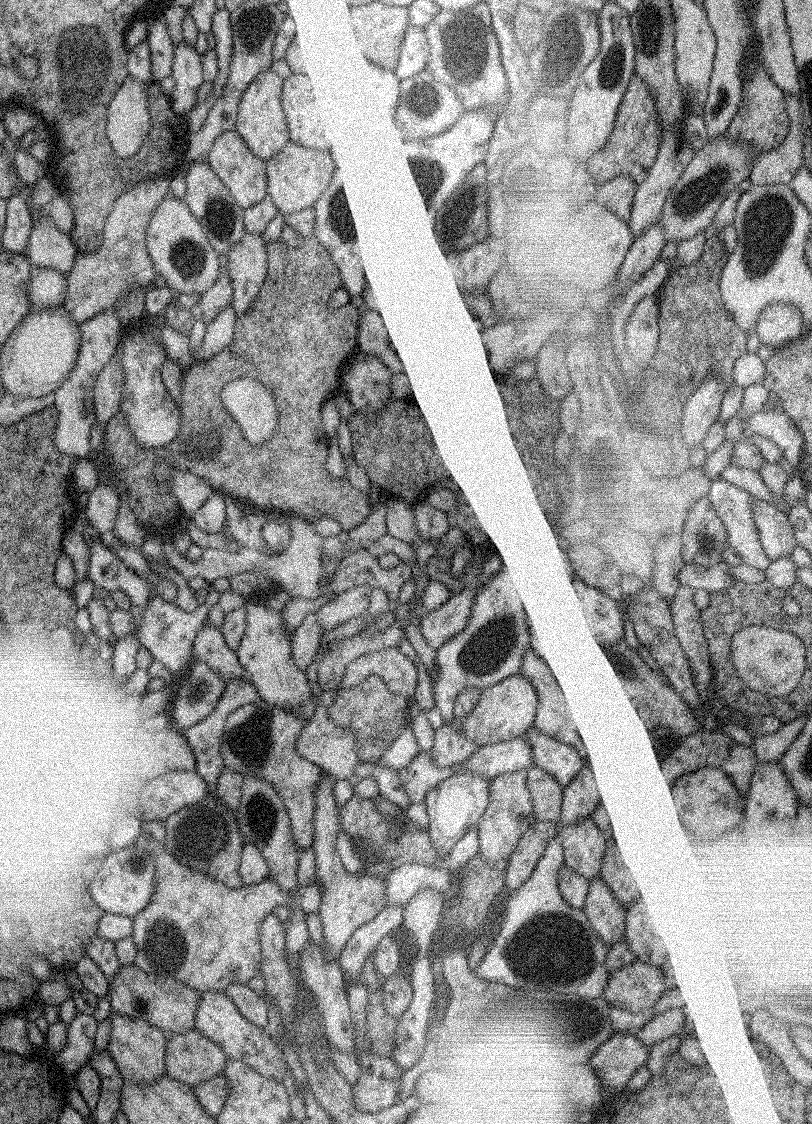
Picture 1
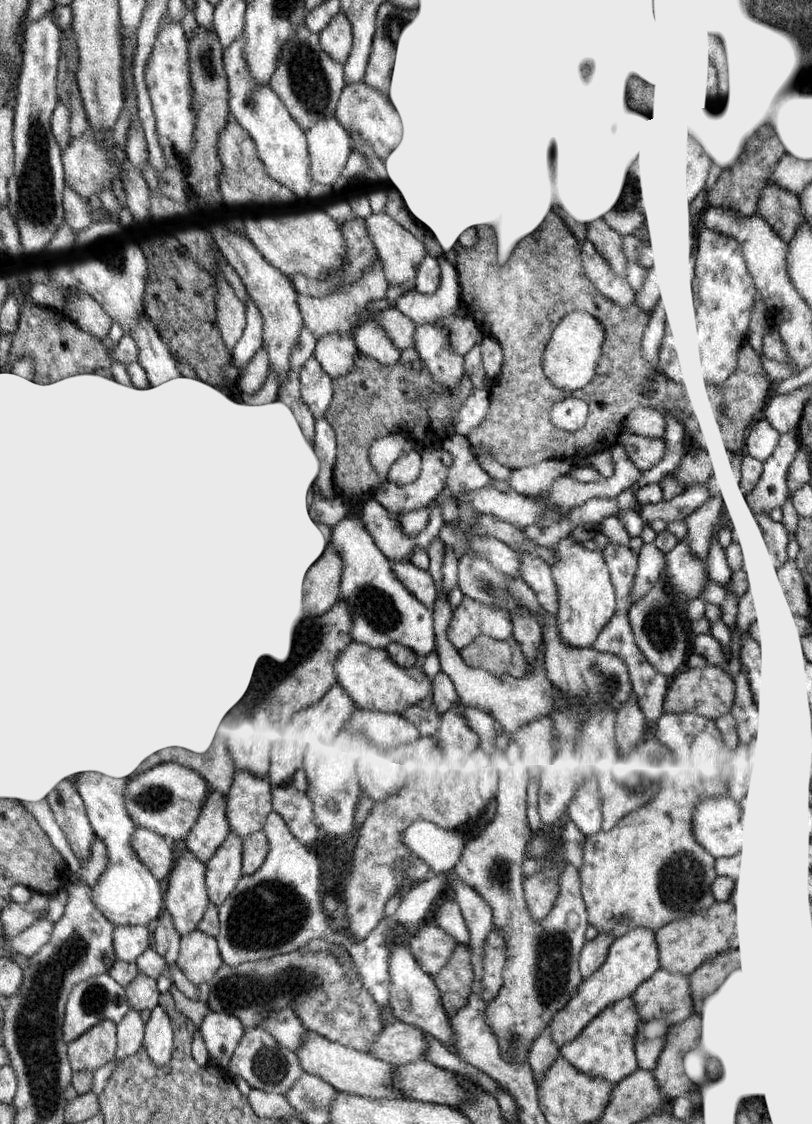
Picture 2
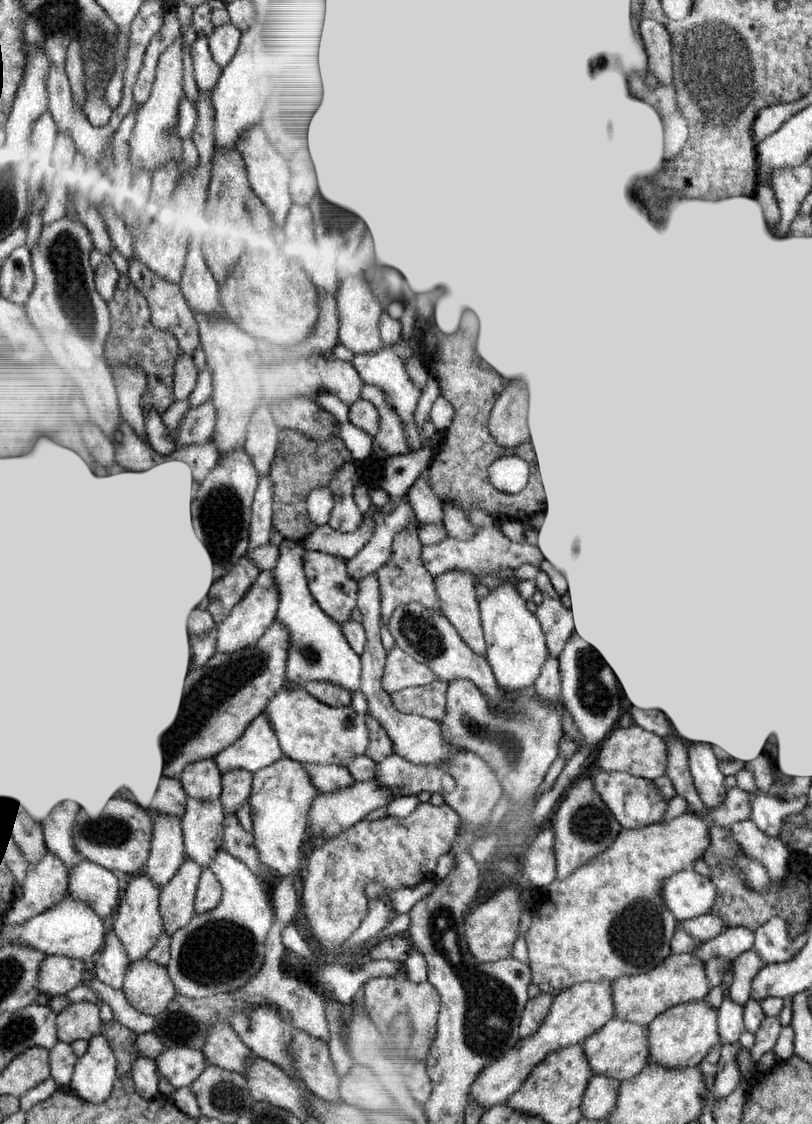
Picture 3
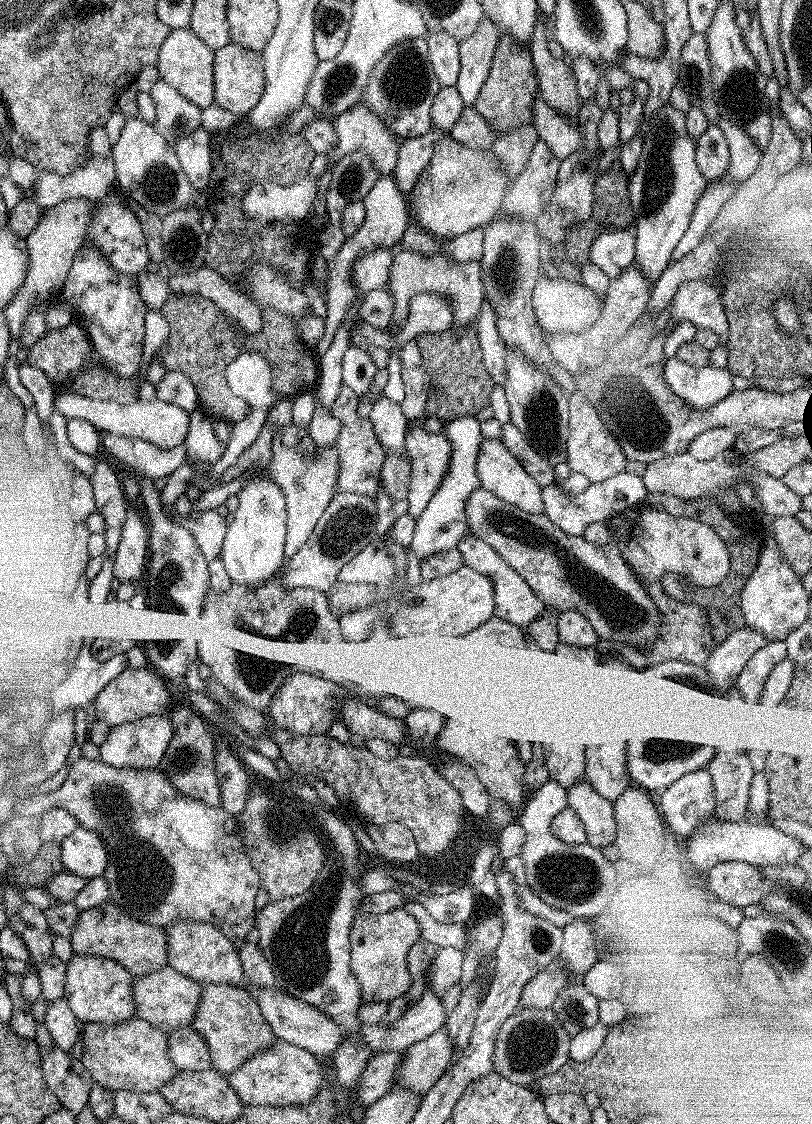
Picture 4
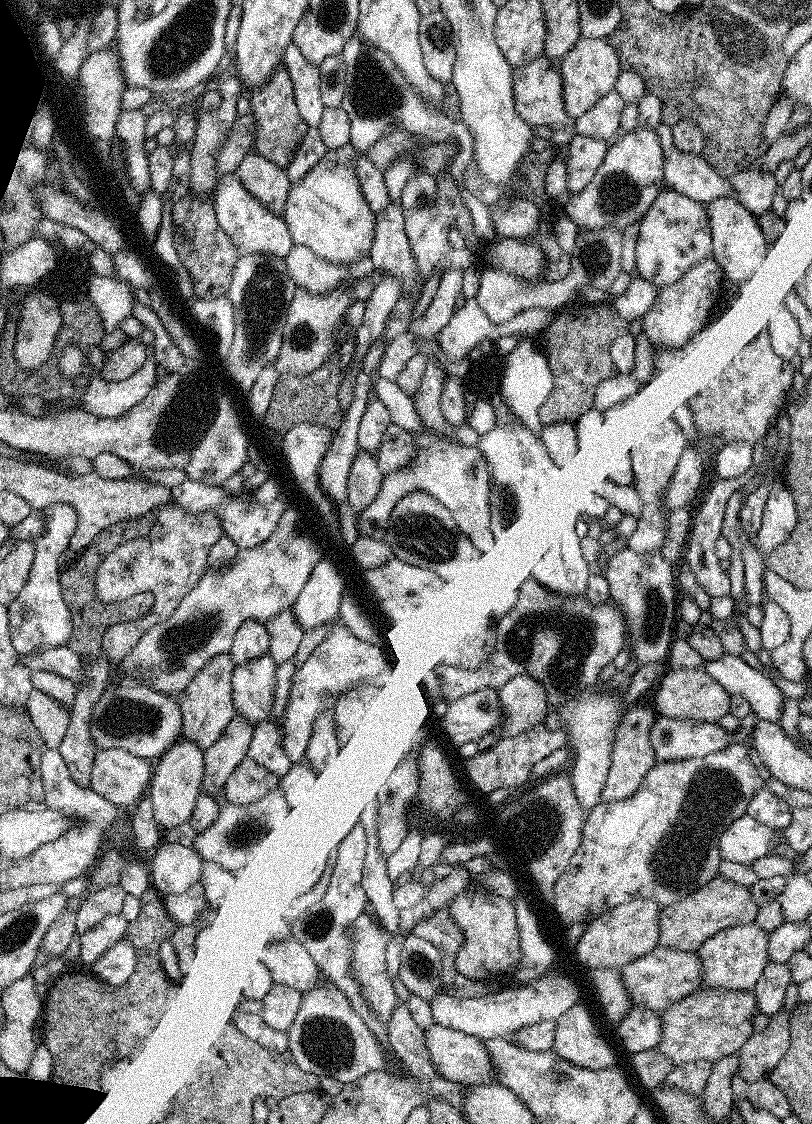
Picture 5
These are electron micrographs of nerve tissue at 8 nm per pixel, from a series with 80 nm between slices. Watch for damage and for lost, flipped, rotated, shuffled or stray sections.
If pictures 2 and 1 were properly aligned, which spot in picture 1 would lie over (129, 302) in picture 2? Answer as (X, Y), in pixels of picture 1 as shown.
(734, 326)

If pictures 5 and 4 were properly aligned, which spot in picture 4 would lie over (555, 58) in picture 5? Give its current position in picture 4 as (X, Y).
(216, 48)

